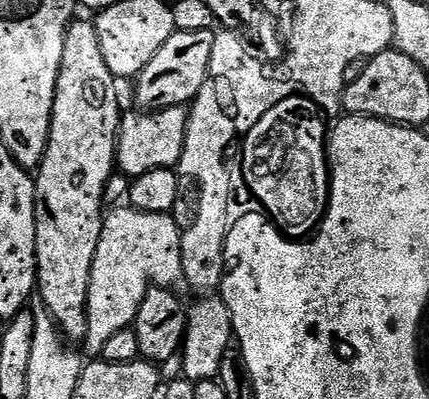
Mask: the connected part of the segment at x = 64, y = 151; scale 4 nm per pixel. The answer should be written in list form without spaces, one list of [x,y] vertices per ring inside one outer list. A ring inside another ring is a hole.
[[[72,20],[65,35],[65,51],[61,51],[61,67],[57,75],[47,150],[35,177],[35,258],[39,268],[37,297],[43,300],[40,301],[42,308],[50,313],[59,333],[68,342],[88,340],[87,292],[91,264],[103,230],[103,192],[108,192],[112,176],[117,169],[117,134],[121,120],[119,89],[115,86],[118,85],[117,79],[109,71],[105,55],[101,55],[101,43],[97,43],[94,20],[79,20]]]

